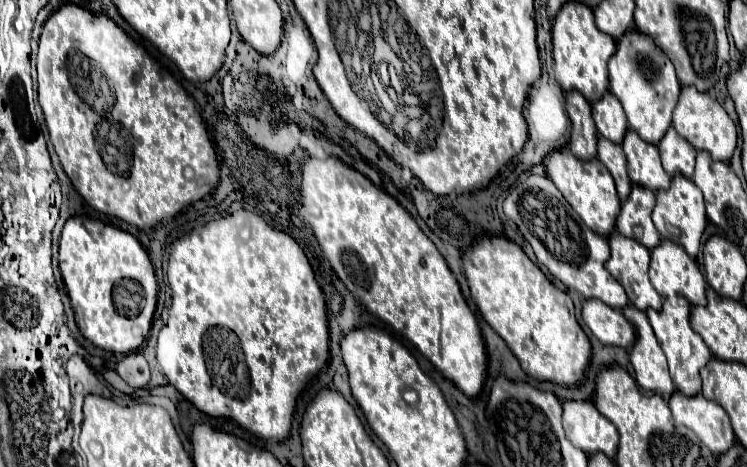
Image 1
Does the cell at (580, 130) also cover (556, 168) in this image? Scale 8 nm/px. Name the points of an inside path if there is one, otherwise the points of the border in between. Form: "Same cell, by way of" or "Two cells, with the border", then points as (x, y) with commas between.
Two cells, with the border (566, 146), (570, 149), (570, 152), (573, 153), (573, 155), (577, 157), (577, 159), (580, 159), (581, 161), (590, 161), (591, 159), (596, 158)

